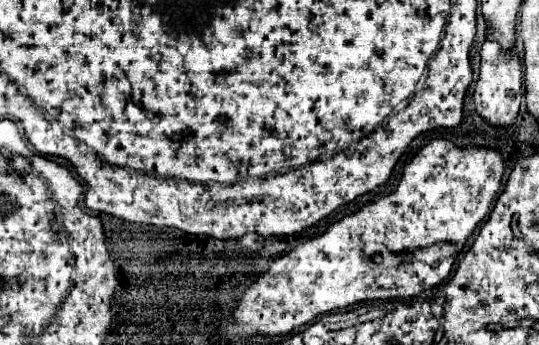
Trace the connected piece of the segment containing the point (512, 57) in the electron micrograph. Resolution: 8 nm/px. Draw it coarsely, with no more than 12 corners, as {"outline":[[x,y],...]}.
{"outline":[[485,39],[475,109],[511,125],[523,97],[515,47]]}

